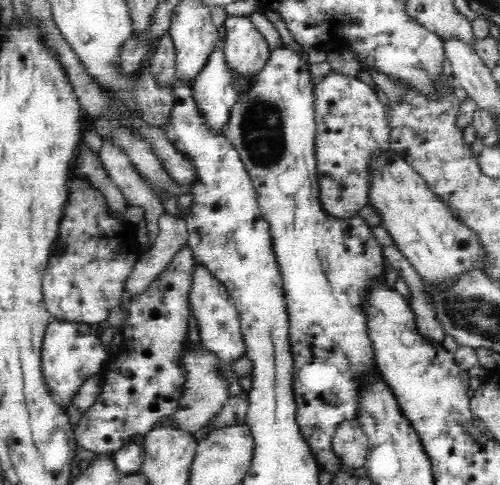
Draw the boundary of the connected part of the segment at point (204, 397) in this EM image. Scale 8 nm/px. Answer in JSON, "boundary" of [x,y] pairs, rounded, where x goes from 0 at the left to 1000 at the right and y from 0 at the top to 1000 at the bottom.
{"boundary":[[[380,713],[378,730],[364,738],[364,748],[374,755],[374,792],[368,812],[360,816],[360,833],[352,849],[336,864],[352,887],[386,893],[392,885],[404,882],[406,874],[436,849],[458,819],[452,806],[456,794],[436,777],[436,759],[448,759],[454,753],[438,746],[424,728],[416,728],[408,713],[400,722]]]}

